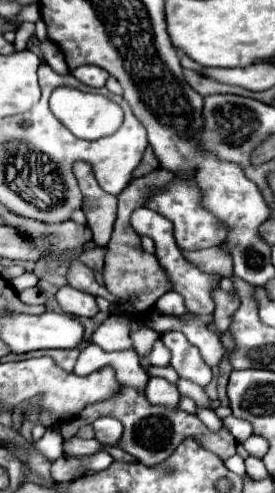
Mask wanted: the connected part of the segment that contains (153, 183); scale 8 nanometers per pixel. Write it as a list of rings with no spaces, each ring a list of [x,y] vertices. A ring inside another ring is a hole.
[[[156,169],[152,173],[148,173],[146,177],[140,177],[140,179],[132,179],[128,183],[128,187],[118,195],[118,219],[114,223],[114,233],[112,233],[112,239],[110,243],[106,245],[106,257],[104,257],[104,285],[106,289],[118,297],[120,301],[128,303],[136,315],[144,315],[146,311],[150,311],[156,301],[166,293],[170,291],[170,283],[168,283],[168,277],[166,273],[162,271],[156,255],[150,255],[146,253],[142,247],[140,247],[140,237],[138,233],[132,229],[130,225],[130,213],[136,209],[136,207],[142,207],[146,203],[146,197],[148,197],[148,187],[160,187],[160,185],[166,185],[172,181],[172,173],[166,171],[166,169]]]

